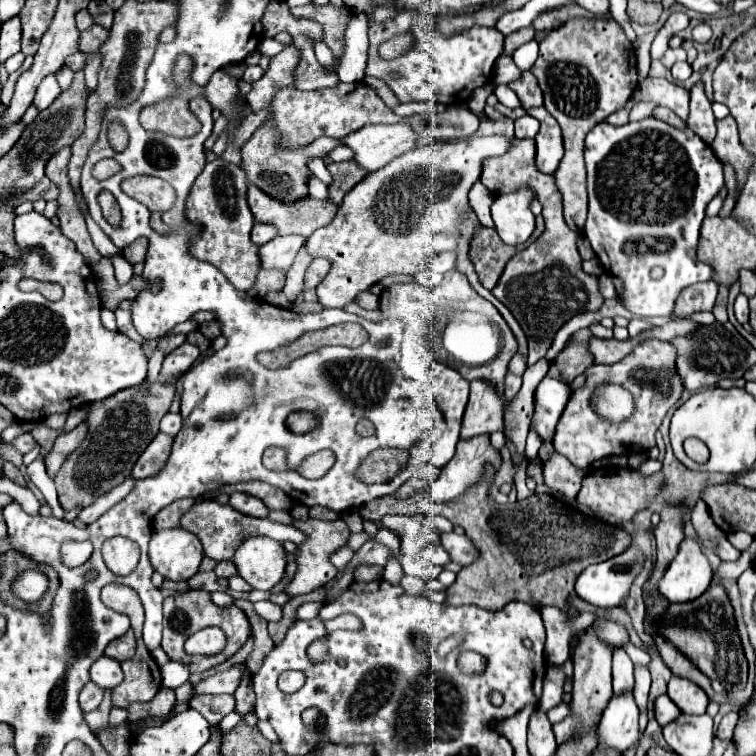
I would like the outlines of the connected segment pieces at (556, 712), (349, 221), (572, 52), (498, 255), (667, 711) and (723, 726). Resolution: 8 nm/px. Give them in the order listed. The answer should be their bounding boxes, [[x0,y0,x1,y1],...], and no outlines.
[[548,703,570,723],[308,135,512,307],[532,19,638,233],[468,215,544,289],[654,695,680,725],[716,711,738,741]]

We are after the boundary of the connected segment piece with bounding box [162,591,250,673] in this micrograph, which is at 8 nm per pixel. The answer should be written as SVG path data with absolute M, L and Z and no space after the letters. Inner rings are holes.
M188 591L188 593L180 593L180 595L172 595L172 597L166 597L164 599L164 637L162 637L162 647L164 651L168 653L170 659L178 659L178 661L186 661L190 673L196 673L196 671L206 671L206 669L212 669L216 665L220 665L222 661L226 661L228 657L232 657L244 643L246 639L250 637L250 623L246 619L246 615L230 605L230 607L216 607L212 601L210 601L210 593L208 591ZM204 627L220 627L226 635L226 645L220 653L216 655L200 655L200 657L190 657L184 653L184 641L204 629Z

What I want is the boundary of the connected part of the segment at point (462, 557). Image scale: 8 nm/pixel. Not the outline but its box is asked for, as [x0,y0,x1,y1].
[442,533,478,567]

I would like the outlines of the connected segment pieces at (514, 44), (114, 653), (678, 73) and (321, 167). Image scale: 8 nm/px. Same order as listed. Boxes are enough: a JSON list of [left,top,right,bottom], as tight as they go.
[[502,25,534,57],[106,629,136,663],[672,61,692,81],[310,159,332,187]]

